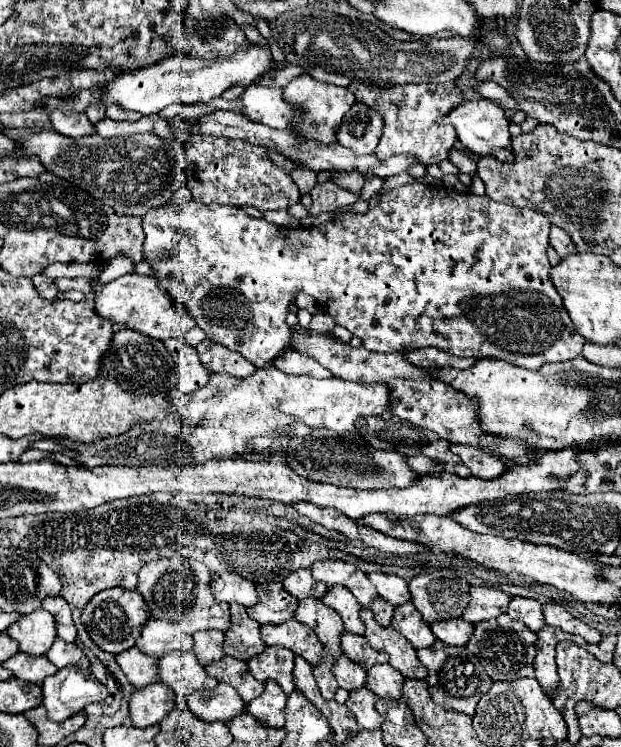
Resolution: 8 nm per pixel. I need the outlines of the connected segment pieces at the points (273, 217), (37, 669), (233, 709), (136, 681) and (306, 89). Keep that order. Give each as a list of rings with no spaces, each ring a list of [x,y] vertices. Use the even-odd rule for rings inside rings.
[[[279,209],[274,211],[266,211],[263,216],[267,221],[275,223],[277,225],[285,226],[296,226],[299,224],[299,221],[293,218],[287,209]]]
[[[15,653],[11,659],[3,663],[5,669],[9,669],[17,679],[37,683],[41,685],[45,677],[55,675],[57,667],[45,657],[45,655],[27,655],[27,653]]]
[[[219,683],[213,691],[193,693],[185,697],[185,703],[193,715],[203,721],[231,721],[245,711],[245,703],[231,685]]]
[[[137,647],[119,653],[119,655],[117,655],[117,665],[123,669],[127,681],[129,681],[135,689],[159,681],[157,659],[155,659],[155,657],[149,657],[149,655],[145,655],[145,653],[141,653]]]
[[[299,75],[285,87],[285,99],[293,105],[299,105],[305,111],[305,119],[297,129],[301,135],[315,139],[319,143],[335,143],[335,129],[339,127],[343,115],[355,103],[355,95],[347,87],[339,87],[333,83],[323,83],[313,79],[311,75]]]

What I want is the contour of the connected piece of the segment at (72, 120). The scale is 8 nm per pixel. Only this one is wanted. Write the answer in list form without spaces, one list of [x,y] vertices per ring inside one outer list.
[[[53,111],[49,117],[53,123],[53,129],[65,137],[85,137],[85,135],[97,133],[95,125],[87,119],[87,115],[81,115],[81,113],[63,115],[61,111]]]

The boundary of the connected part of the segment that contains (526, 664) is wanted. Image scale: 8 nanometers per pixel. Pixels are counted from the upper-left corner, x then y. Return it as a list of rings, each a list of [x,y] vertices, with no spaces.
[[[509,615],[495,617],[493,621],[481,621],[475,625],[475,633],[467,643],[467,649],[479,657],[487,675],[493,681],[515,681],[521,677],[533,677],[533,657],[535,657],[537,635],[527,629],[521,621],[511,619]]]

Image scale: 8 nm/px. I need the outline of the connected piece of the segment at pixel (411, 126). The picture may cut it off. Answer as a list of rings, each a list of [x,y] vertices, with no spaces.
[[[355,83],[359,91],[355,95],[359,101],[365,101],[365,91],[371,91],[371,99],[367,105],[375,109],[383,121],[383,135],[379,139],[379,145],[375,149],[375,155],[383,161],[391,155],[409,155],[415,157],[423,165],[433,165],[443,159],[449,159],[449,153],[459,149],[459,139],[455,137],[455,127],[451,125],[439,125],[439,119],[445,117],[455,105],[463,103],[463,93],[457,83],[443,83],[443,85],[431,85],[431,87],[399,87],[393,85],[389,89],[377,87],[373,83]]]

